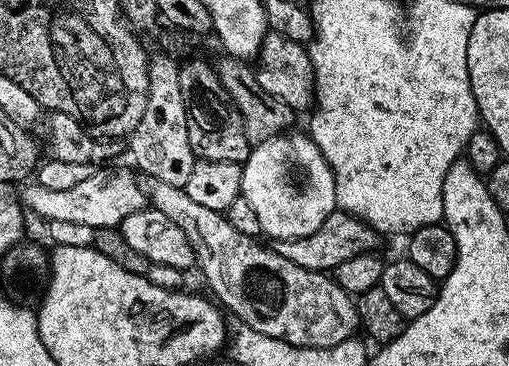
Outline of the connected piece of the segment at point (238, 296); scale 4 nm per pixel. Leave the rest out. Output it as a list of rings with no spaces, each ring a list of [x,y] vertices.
[[[145,176],[142,181],[142,188],[146,194],[147,200],[150,202],[151,208],[162,211],[162,215],[166,215],[166,219],[170,219],[170,223],[174,223],[178,227],[182,227],[182,231],[186,235],[186,239],[192,245],[192,250],[196,252],[198,258],[198,269],[204,272],[204,281],[212,288],[211,296],[225,310],[231,313],[231,316],[237,317],[243,323],[248,323],[253,328],[255,333],[266,335],[270,339],[284,340],[291,345],[297,345],[303,349],[325,349],[326,347],[334,347],[338,343],[349,340],[353,336],[352,333],[358,329],[358,318],[356,315],[356,303],[353,294],[348,293],[342,286],[336,282],[328,273],[319,273],[318,271],[310,271],[306,267],[298,267],[298,263],[290,263],[290,259],[282,259],[282,255],[276,253],[275,248],[263,245],[263,240],[251,237],[250,235],[242,235],[242,231],[234,231],[234,226],[230,224],[227,216],[218,211],[210,211],[210,207],[202,207],[198,203],[194,203],[194,199],[190,199],[190,195],[186,195],[183,187],[178,185],[171,185],[170,183],[162,183],[162,179],[154,179],[153,177]]]

